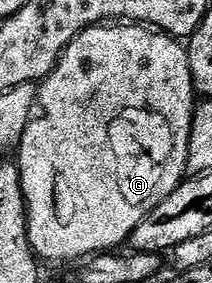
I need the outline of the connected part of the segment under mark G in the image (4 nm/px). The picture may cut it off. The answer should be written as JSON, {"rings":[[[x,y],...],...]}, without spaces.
{"rings":[[[98,25],[89,27],[79,37],[71,41],[71,45],[65,47],[61,58],[57,60],[53,72],[44,79],[39,87],[39,114],[30,122],[29,127],[23,133],[21,145],[19,148],[19,166],[21,168],[21,184],[25,194],[25,204],[29,210],[29,243],[33,246],[33,254],[38,260],[49,263],[73,263],[76,259],[80,261],[88,260],[90,257],[102,253],[112,252],[122,243],[128,244],[129,239],[135,233],[135,229],[147,218],[154,209],[156,209],[164,199],[166,199],[173,190],[183,182],[185,175],[185,162],[189,160],[189,138],[191,137],[191,121],[193,120],[193,108],[195,106],[195,92],[193,82],[191,81],[191,71],[189,69],[189,52],[184,42],[178,41],[172,35],[167,35],[163,31],[158,31],[148,25]]]}

